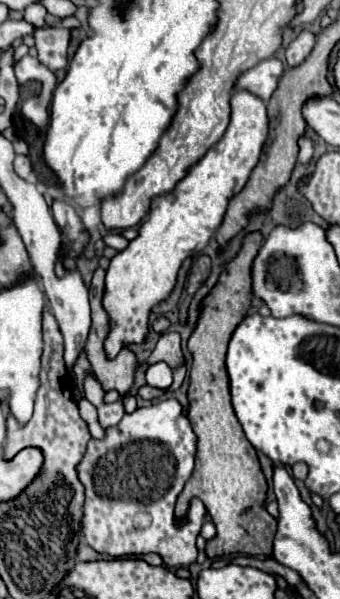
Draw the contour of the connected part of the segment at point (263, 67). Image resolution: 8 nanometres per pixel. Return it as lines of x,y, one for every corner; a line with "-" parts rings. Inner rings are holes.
274,57
264,59
256,67
244,71
244,75
240,75
236,79
234,89
236,91
252,91
252,95
268,101
278,85
282,69
284,69
282,61
278,61

